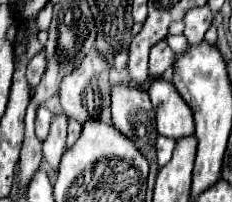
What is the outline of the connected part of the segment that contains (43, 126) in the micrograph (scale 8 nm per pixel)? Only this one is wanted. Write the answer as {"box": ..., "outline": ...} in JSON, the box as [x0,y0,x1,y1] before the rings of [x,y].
{"box":[35,105,53,141],"outline":[[[41,105],[41,107],[37,109],[37,119],[35,119],[35,133],[37,133],[37,139],[39,139],[39,141],[45,141],[47,133],[49,133],[51,117],[53,117],[53,113],[51,113],[51,111],[49,111],[45,105]]]}

